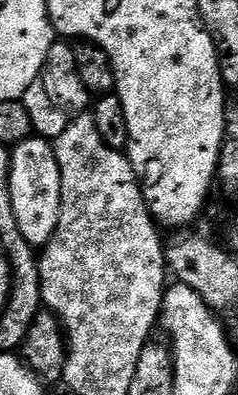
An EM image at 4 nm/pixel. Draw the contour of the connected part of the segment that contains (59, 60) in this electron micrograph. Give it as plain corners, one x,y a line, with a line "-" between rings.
60,40
53,42
42,72
36,77
34,84
30,84
22,99
24,107
28,109
33,131
39,137
49,140
60,138
70,123
87,111
84,109
90,101
88,89
82,84
76,67
76,51
71,45
68,47
63,44
68,45

